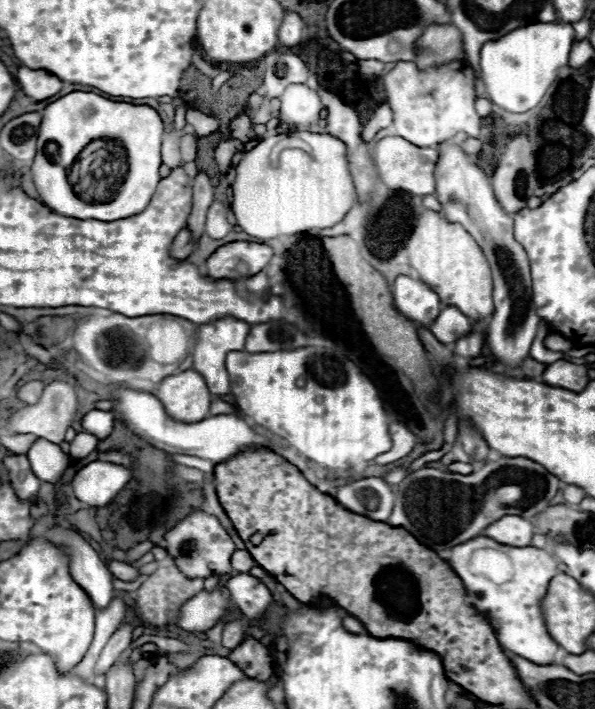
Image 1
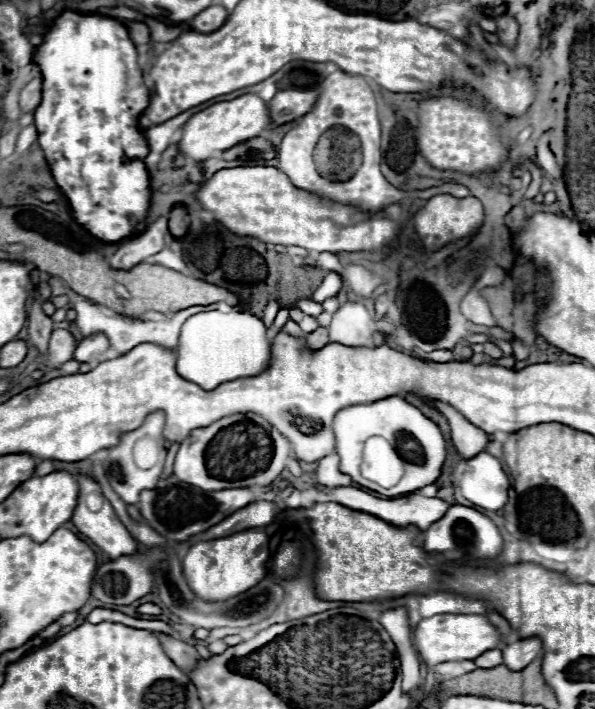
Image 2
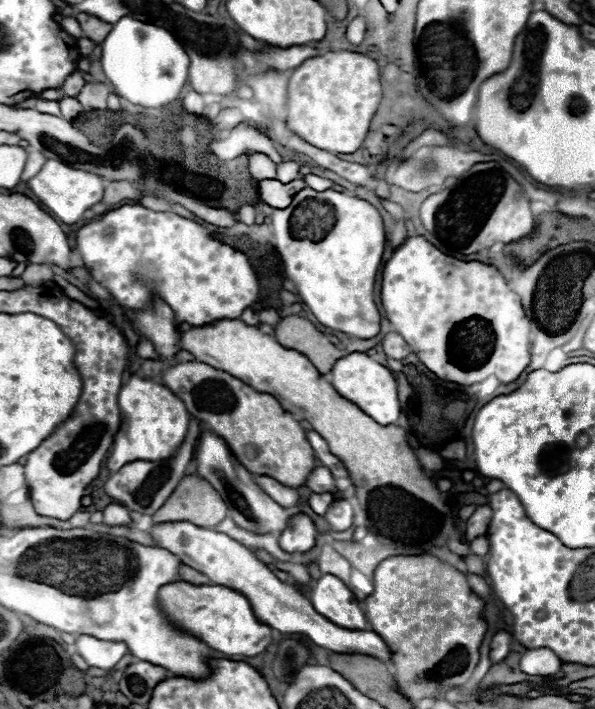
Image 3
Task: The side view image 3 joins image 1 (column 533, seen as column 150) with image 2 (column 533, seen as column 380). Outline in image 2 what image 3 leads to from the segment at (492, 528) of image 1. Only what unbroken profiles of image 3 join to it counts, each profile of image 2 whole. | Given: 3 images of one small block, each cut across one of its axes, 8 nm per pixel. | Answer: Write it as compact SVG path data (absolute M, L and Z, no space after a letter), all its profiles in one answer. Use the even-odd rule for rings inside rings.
M538 638L518 640L502 648L502 658L504 658L502 664L510 670L522 670L540 654L540 650L542 650L542 644Z

